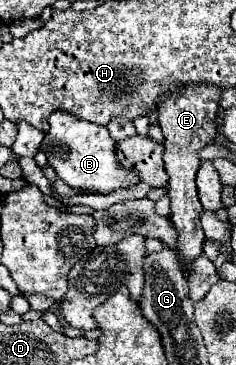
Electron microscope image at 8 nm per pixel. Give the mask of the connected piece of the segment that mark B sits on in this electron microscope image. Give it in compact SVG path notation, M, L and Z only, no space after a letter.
M54 112L50 116L50 130L46 132L40 150L46 154L48 164L56 170L58 178L84 194L110 194L114 190L140 184L138 172L134 168L126 170L118 162L116 142L110 138L106 126L76 120L66 112Z

